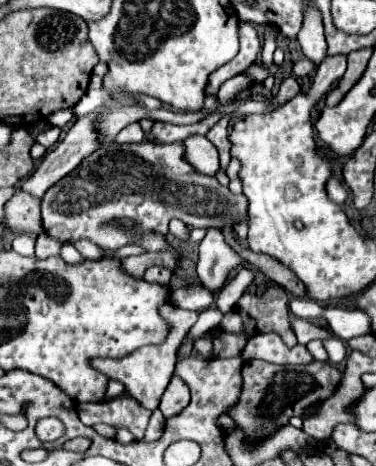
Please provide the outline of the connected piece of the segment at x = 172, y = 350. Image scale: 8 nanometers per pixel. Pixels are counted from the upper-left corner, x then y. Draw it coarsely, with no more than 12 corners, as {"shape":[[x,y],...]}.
{"shape":[[160,306],[172,332],[164,346],[90,364],[124,382],[144,408],[156,410],[176,366],[176,352],[198,312]]}

